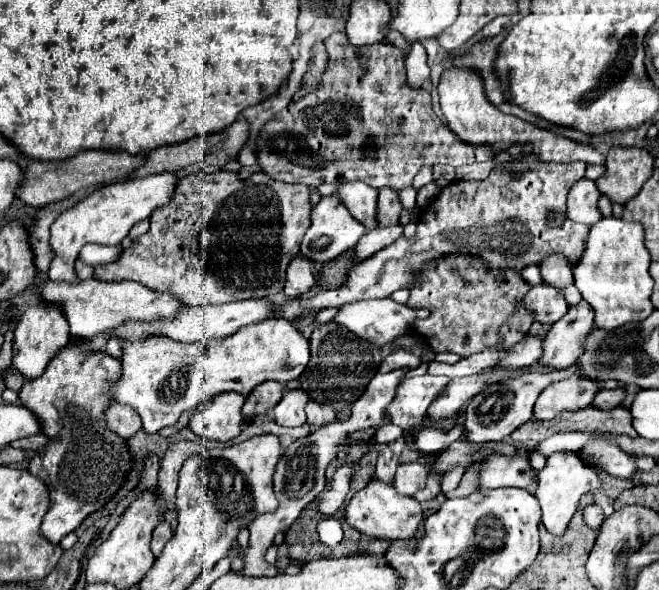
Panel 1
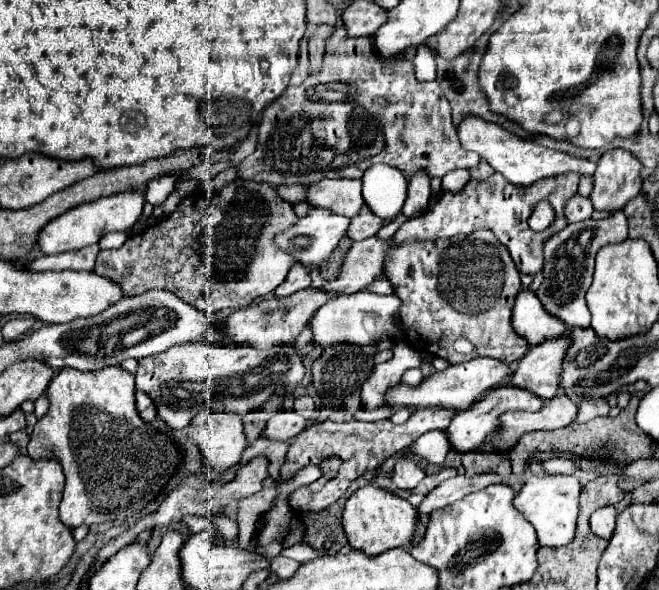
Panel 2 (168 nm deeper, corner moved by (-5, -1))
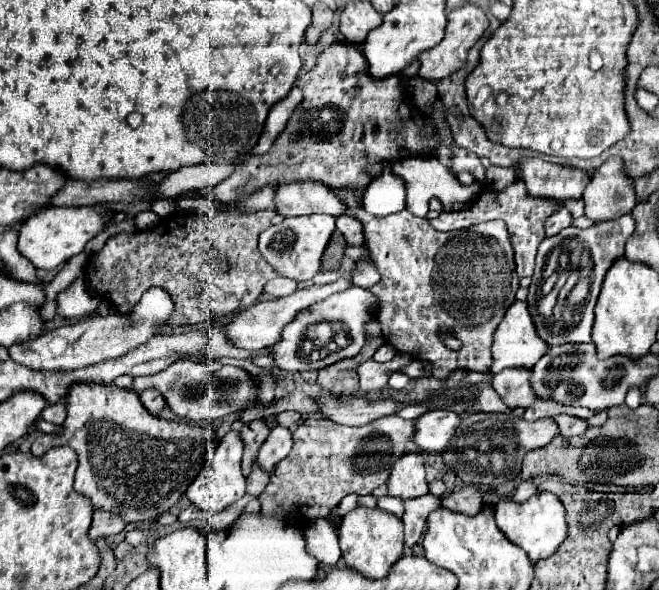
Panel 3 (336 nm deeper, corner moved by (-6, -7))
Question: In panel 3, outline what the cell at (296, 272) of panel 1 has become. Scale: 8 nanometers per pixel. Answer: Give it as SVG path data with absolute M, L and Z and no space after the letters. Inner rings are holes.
M278 276L276 280L272 280L272 282L268 282L268 284L264 286L264 292L270 294L272 298L290 296L290 294L294 294L296 290L298 290L298 284L296 284L292 278L282 278L282 276Z

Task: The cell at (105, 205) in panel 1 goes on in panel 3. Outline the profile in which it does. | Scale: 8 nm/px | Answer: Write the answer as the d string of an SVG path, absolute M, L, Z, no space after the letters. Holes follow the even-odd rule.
M102 204L86 206L86 208L84 206L82 208L48 206L46 210L42 210L42 212L30 216L28 220L24 220L24 224L20 228L20 236L18 236L18 250L36 268L52 270L58 264L64 264L72 256L80 254L84 250L84 246L108 226L112 216L114 216L114 212L106 206L102 206Z

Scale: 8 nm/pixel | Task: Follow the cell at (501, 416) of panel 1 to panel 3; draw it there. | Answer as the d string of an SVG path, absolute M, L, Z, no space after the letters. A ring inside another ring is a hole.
M430 410L418 418L414 442L428 454L440 454L444 446L448 446L460 422L462 416L454 410Z

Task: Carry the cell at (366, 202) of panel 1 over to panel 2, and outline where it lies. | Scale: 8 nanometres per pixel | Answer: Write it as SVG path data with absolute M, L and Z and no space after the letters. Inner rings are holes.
M319 180L305 188L305 202L313 208L327 208L347 218L355 216L365 200L361 194L361 180Z

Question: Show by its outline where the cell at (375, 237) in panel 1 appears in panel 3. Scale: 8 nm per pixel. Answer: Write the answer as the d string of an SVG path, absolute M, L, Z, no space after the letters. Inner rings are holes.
M354 270L348 272L346 276L342 276L340 280L330 282L330 284L324 284L324 286L310 286L310 288L304 288L304 290L296 290L294 294L290 294L290 296L286 296L286 298L256 302L256 304L250 306L248 310L244 310L244 312L240 312L240 314L234 316L234 320L226 326L226 336L228 336L228 340L230 340L234 346L248 348L248 350L260 350L260 348L272 346L274 342L278 342L282 330L296 318L298 312L302 312L306 306L312 306L314 302L320 302L322 298L328 298L328 296L334 294L334 292L348 290L348 288L352 286L352 276L354 276Z

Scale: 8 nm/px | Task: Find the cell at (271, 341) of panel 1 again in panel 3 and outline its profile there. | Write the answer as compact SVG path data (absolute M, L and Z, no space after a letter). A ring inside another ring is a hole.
M180 360L154 376L134 378L132 384L134 392L142 392L146 388L156 388L164 396L168 408L178 418L190 420L194 424L200 424L204 420L216 420L232 412L240 412L246 406L254 404L260 392L258 382L242 368L220 362L194 362L194 360Z

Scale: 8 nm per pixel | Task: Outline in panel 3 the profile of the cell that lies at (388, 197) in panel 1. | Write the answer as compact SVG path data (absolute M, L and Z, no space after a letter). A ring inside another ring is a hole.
M348 214L340 216L338 222L336 222L336 228L344 234L344 238L346 238L346 242L348 242L350 246L360 246L360 244L364 244L362 224L360 224L360 220L356 220L354 216L348 216Z

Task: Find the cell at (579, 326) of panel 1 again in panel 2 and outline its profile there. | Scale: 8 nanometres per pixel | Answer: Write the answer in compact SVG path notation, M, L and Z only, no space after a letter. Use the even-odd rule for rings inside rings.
M563 336L563 340L549 340L549 344L539 344L537 348L531 348L519 360L509 384L525 388L541 400L551 400L559 390L557 368L561 368L565 344L569 344L569 340L565 340Z

